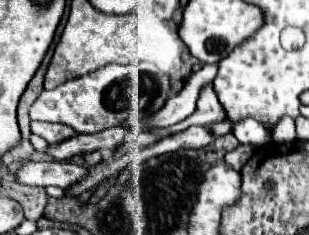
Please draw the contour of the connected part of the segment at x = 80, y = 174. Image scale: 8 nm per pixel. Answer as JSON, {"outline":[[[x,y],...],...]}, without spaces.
{"outline":[[[26,162],[18,172],[16,180],[30,186],[58,186],[68,190],[68,186],[74,186],[86,178],[90,170],[72,162]]]}

